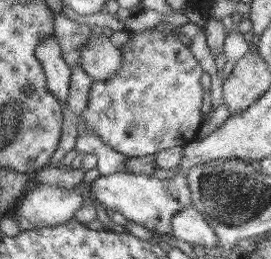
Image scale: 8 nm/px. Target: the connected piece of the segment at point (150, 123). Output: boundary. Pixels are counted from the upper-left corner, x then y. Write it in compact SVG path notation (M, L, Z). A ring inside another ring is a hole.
M147 29L130 32L130 40L119 49L121 67L110 80L94 80L88 95L87 108L81 112L87 128L108 146L128 157L156 154L172 146L184 146L197 139L202 124L202 67L192 55L191 47L182 44L174 35Z

